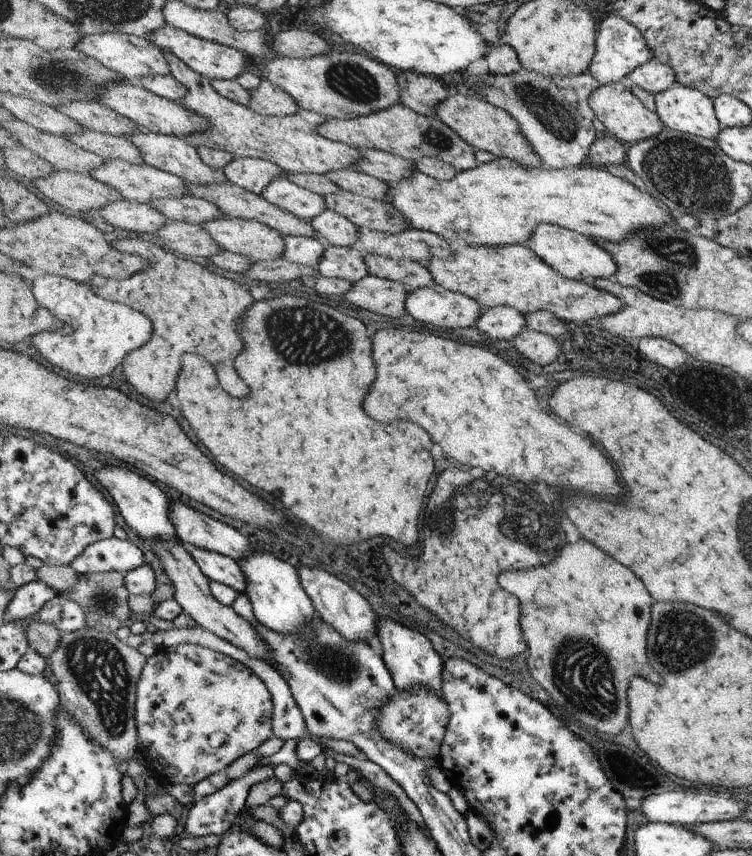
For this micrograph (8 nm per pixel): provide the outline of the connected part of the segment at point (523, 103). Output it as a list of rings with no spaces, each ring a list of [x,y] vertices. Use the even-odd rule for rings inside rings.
[[[524,67],[517,73],[511,75],[474,75],[462,76],[462,84],[470,90],[470,93],[476,94],[494,106],[507,110],[512,118],[519,123],[519,129],[527,137],[534,147],[536,154],[540,155],[543,162],[548,164],[552,169],[563,169],[568,167],[580,167],[580,164],[590,157],[591,146],[596,140],[596,129],[594,129],[595,111],[590,105],[591,94],[599,89],[601,85],[590,73],[582,73],[569,77],[561,76],[544,76],[537,72],[526,70]]]

